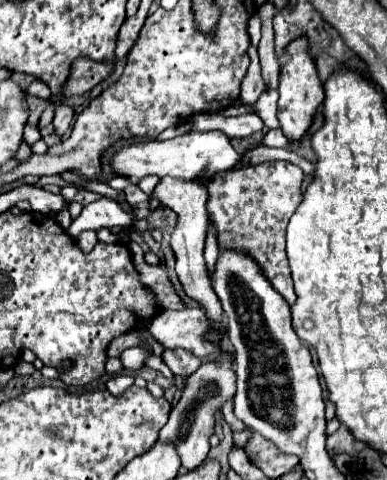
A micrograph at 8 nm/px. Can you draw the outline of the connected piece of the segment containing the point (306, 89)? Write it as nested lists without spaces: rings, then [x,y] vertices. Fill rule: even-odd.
[[[300,35],[298,39],[290,41],[284,47],[284,55],[288,55],[290,59],[280,69],[278,121],[280,121],[280,129],[284,131],[286,137],[290,137],[294,141],[300,141],[300,137],[308,131],[308,127],[312,123],[314,111],[324,101],[324,89],[322,89],[322,81],[318,77],[316,63],[314,63],[314,59],[310,55],[310,43],[308,43],[306,35]]]

